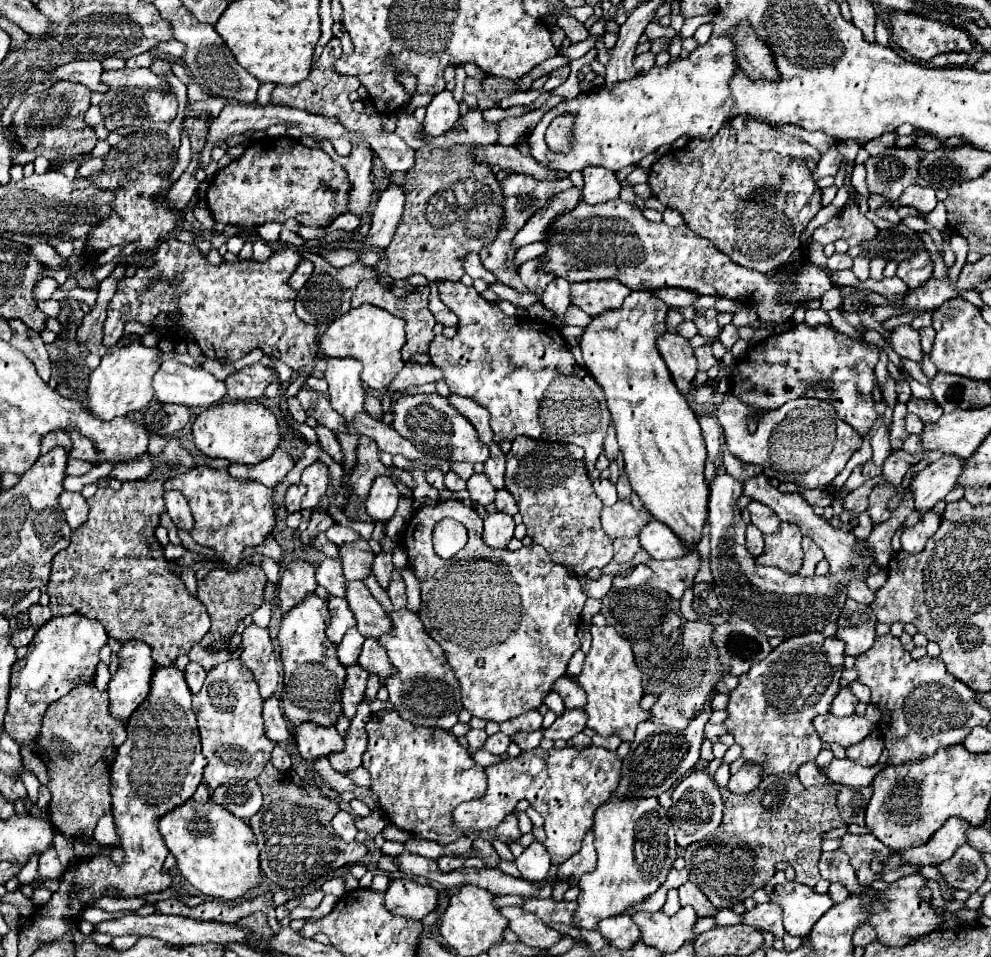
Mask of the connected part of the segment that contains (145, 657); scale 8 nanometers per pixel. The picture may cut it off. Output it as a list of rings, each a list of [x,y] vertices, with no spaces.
[[[128,643],[120,649],[120,667],[108,683],[110,715],[126,723],[136,707],[148,697],[156,663],[146,643]]]

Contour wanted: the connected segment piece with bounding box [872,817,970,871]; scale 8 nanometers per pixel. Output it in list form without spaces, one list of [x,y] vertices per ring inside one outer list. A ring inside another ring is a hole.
[[[952,817],[948,819],[948,823],[944,823],[944,827],[940,827],[940,831],[936,831],[936,835],[924,847],[912,847],[912,851],[896,851],[896,855],[892,855],[888,863],[880,863],[880,861],[872,863],[872,871],[880,871],[882,867],[896,869],[900,861],[910,861],[920,865],[942,863],[954,855],[956,847],[966,843],[968,829],[970,829],[968,823]]]

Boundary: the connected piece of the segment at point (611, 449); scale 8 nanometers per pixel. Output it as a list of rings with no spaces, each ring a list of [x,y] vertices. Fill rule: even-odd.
[[[610,423],[610,427],[608,427],[608,435],[606,435],[606,441],[604,441],[604,449],[606,449],[608,459],[612,459],[612,457],[616,457],[616,455],[618,455],[616,431],[614,431],[614,425],[612,425],[612,423]]]

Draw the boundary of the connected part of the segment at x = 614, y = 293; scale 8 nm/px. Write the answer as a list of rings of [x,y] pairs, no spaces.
[[[616,279],[572,283],[572,305],[580,307],[590,317],[596,317],[608,309],[618,309],[630,295],[628,287],[616,283]]]

